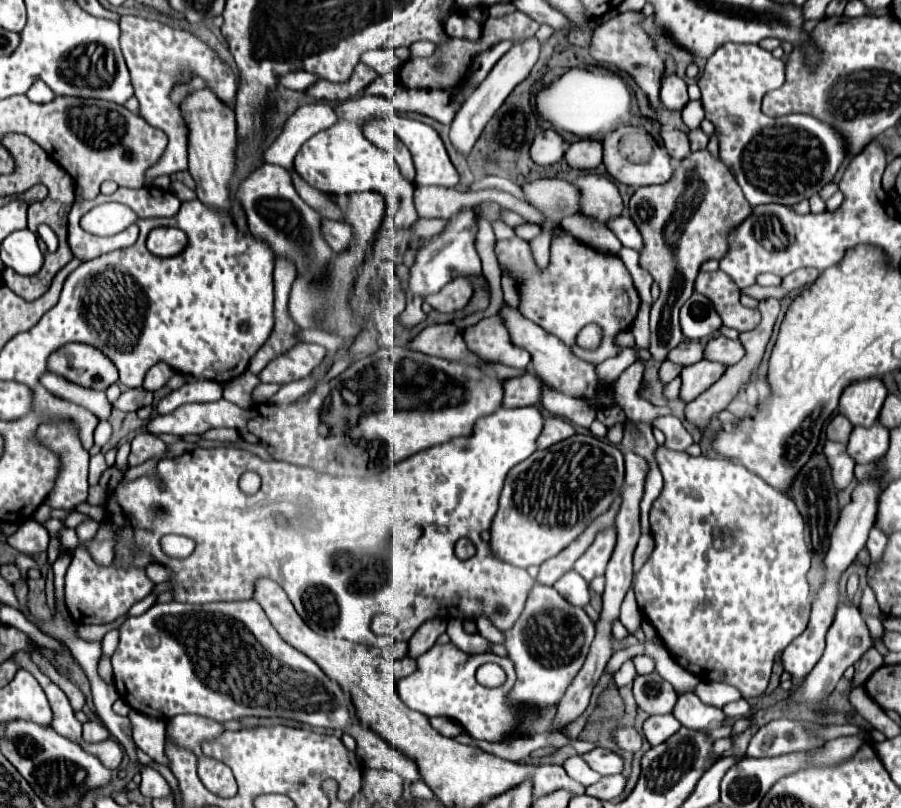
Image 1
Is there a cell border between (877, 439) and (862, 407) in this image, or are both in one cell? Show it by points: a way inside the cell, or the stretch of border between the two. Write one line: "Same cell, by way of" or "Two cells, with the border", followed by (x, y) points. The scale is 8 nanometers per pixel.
Two cells, with the border (855, 427), (870, 427), (874, 422), (878, 421)

